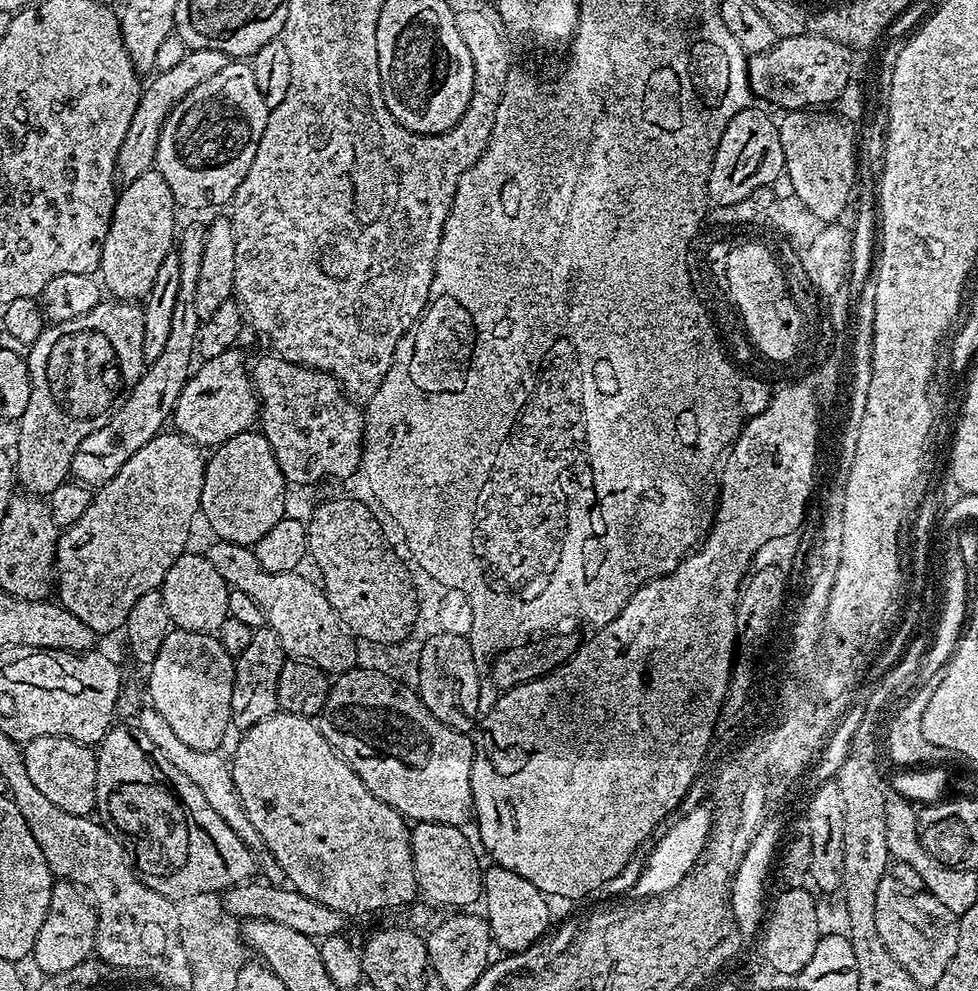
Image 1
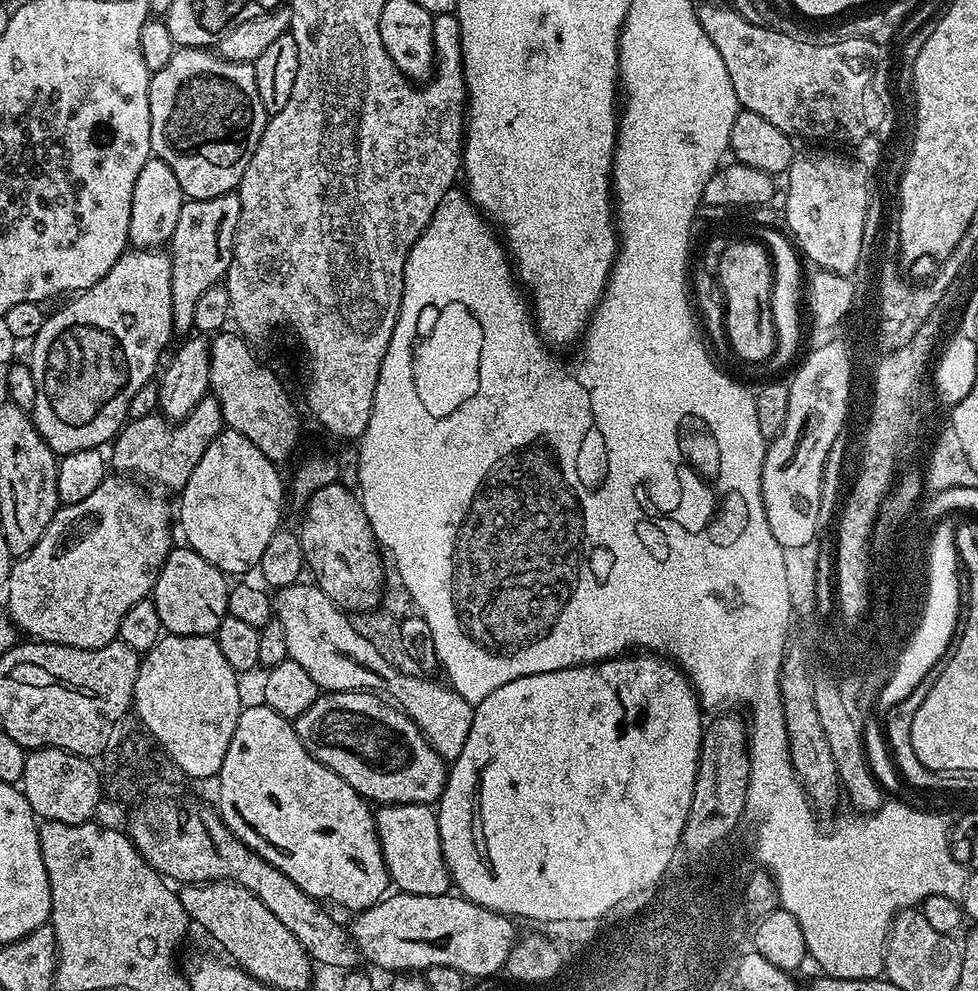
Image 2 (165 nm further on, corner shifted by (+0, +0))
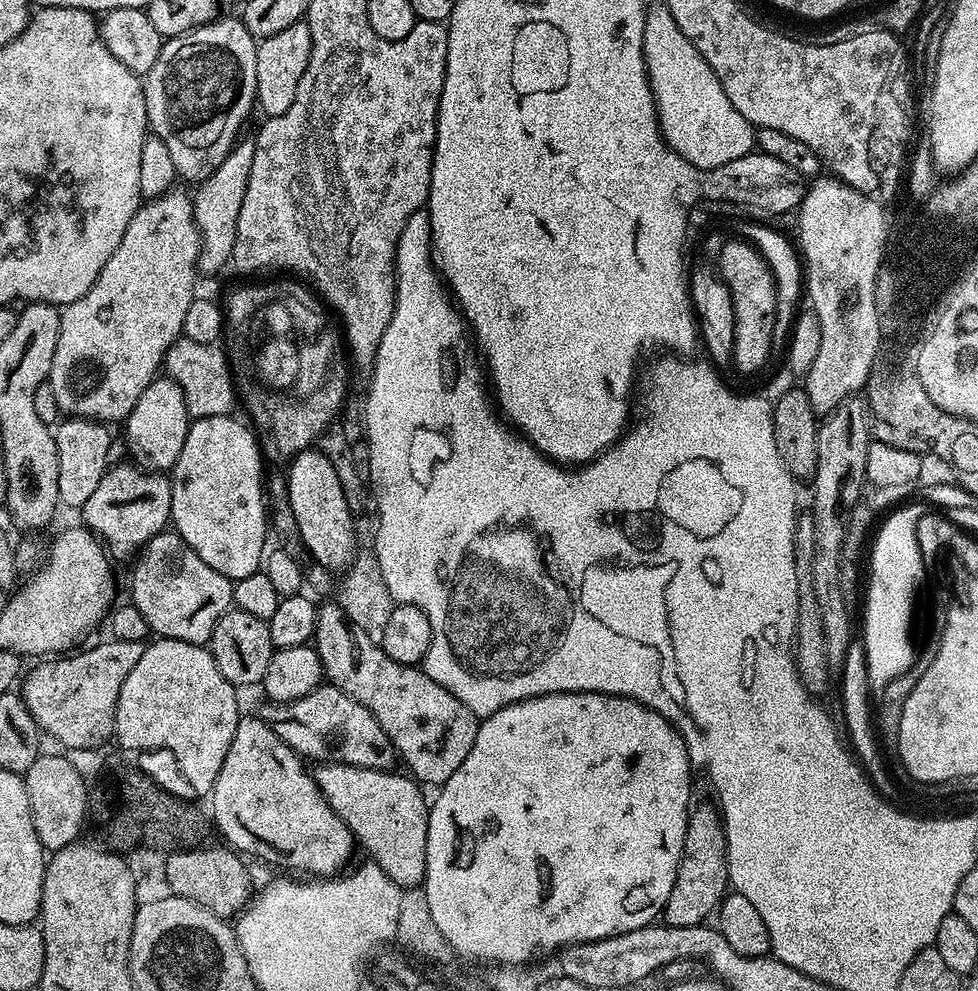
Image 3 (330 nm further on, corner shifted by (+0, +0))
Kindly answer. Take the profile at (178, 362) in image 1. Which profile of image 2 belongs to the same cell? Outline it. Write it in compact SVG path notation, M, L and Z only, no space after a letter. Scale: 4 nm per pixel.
M235 191L216 198L185 199L178 226L170 241L172 277L170 278L170 306L173 333L191 333L194 329L194 306L198 298L227 277L232 261L232 247L238 230L240 198Z

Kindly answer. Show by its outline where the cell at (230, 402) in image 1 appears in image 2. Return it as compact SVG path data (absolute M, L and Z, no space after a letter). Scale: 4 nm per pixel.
M209 394L194 406L194 410L190 410L186 419L179 422L169 422L163 415L155 415L140 416L137 420L132 418L125 423L111 441L110 464L125 477L149 480L144 482L161 484L176 494L186 486L186 482L190 482L190 474L194 474L194 466L198 466L202 454L206 454L206 446L210 446L222 430L220 407L215 396Z

